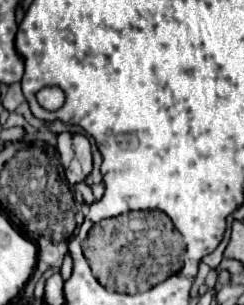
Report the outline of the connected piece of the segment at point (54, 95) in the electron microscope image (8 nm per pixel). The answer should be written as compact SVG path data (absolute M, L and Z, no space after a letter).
M43 87L36 94L36 98L43 109L55 111L55 109L59 109L59 107L63 105L63 101L65 101L65 93L63 93L59 87Z

